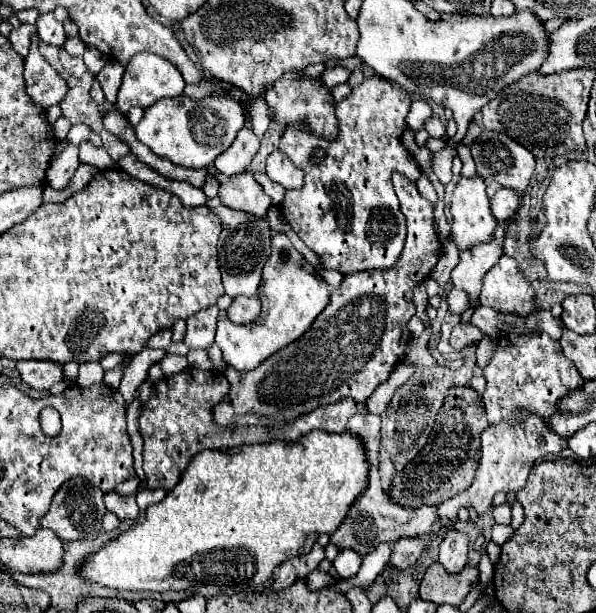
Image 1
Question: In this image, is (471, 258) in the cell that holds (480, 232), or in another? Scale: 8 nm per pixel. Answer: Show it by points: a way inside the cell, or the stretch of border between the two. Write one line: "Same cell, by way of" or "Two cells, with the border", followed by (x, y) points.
Two cells, with the border (461, 252), (479, 244), (492, 242), (495, 238), (495, 232), (498, 231), (499, 222)

